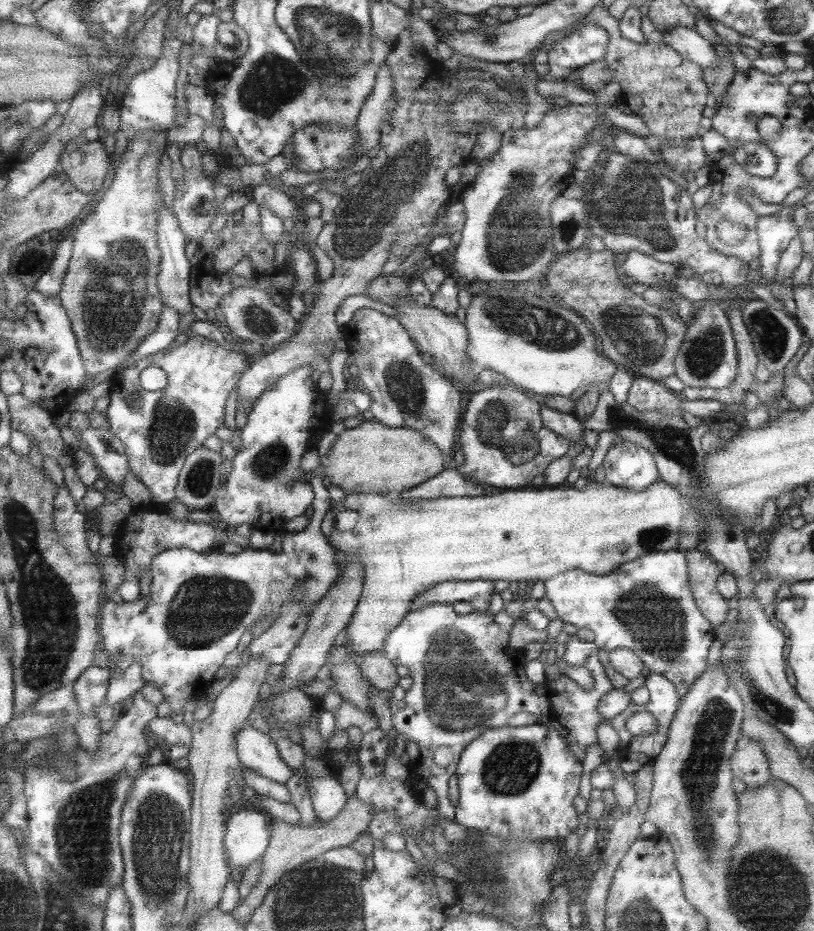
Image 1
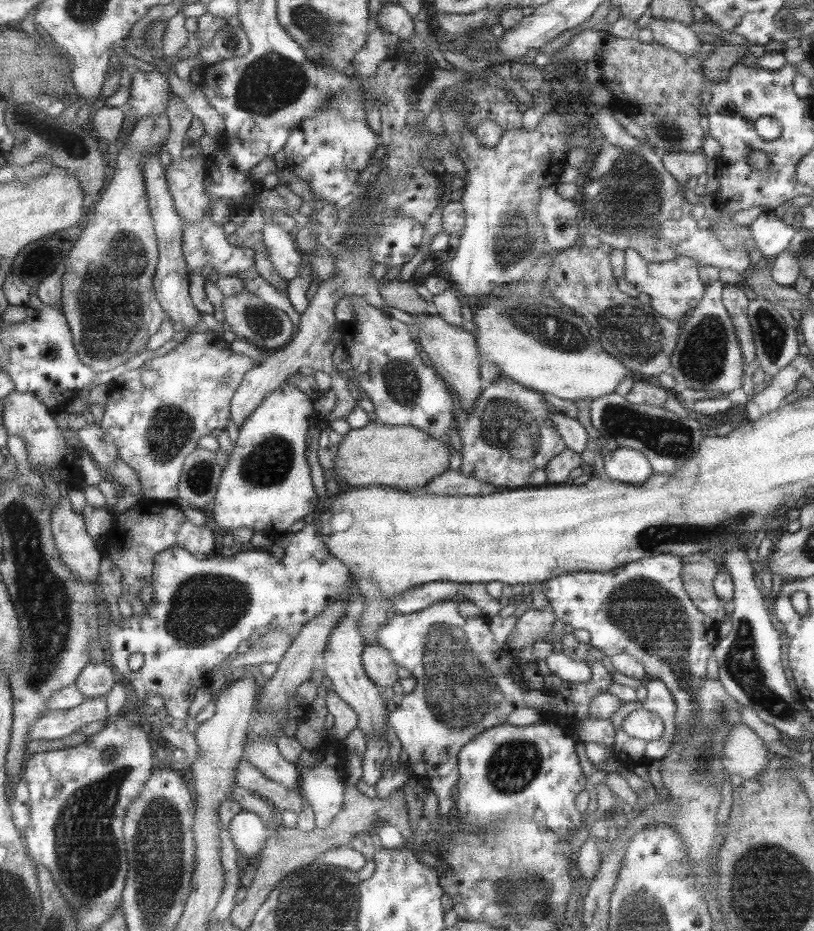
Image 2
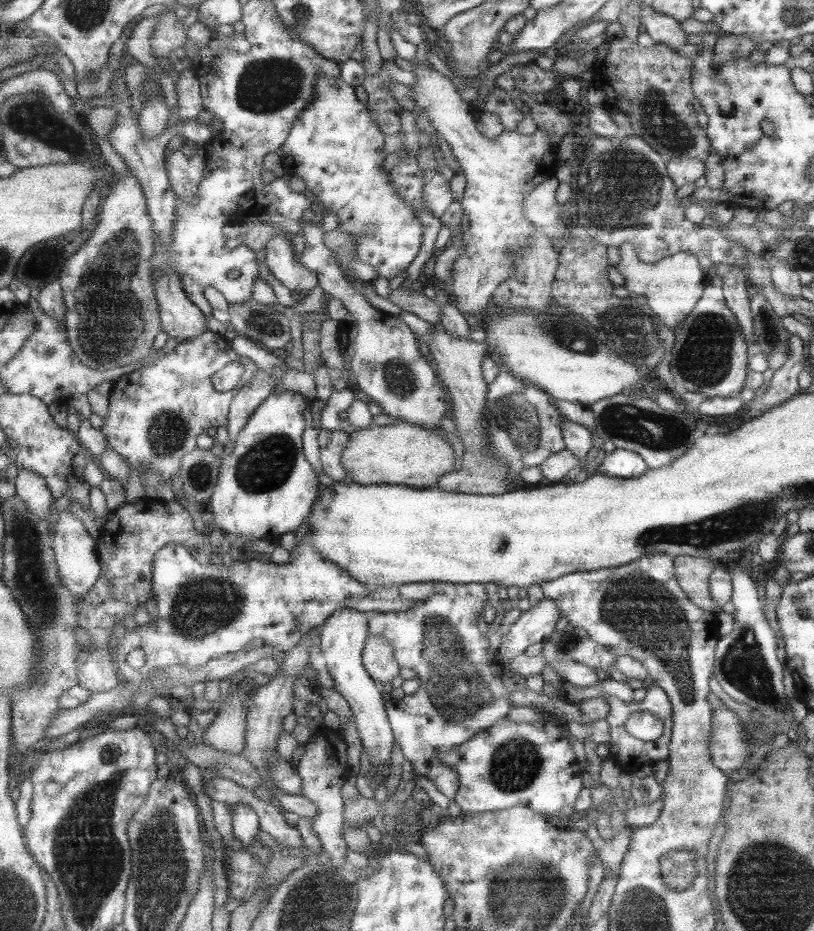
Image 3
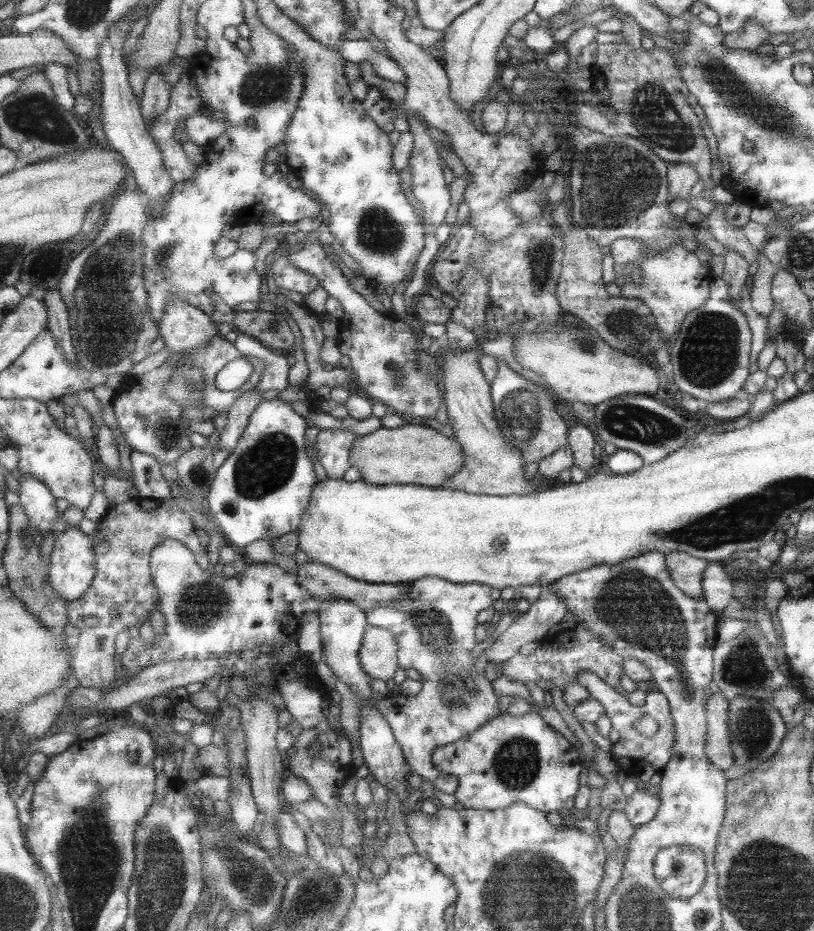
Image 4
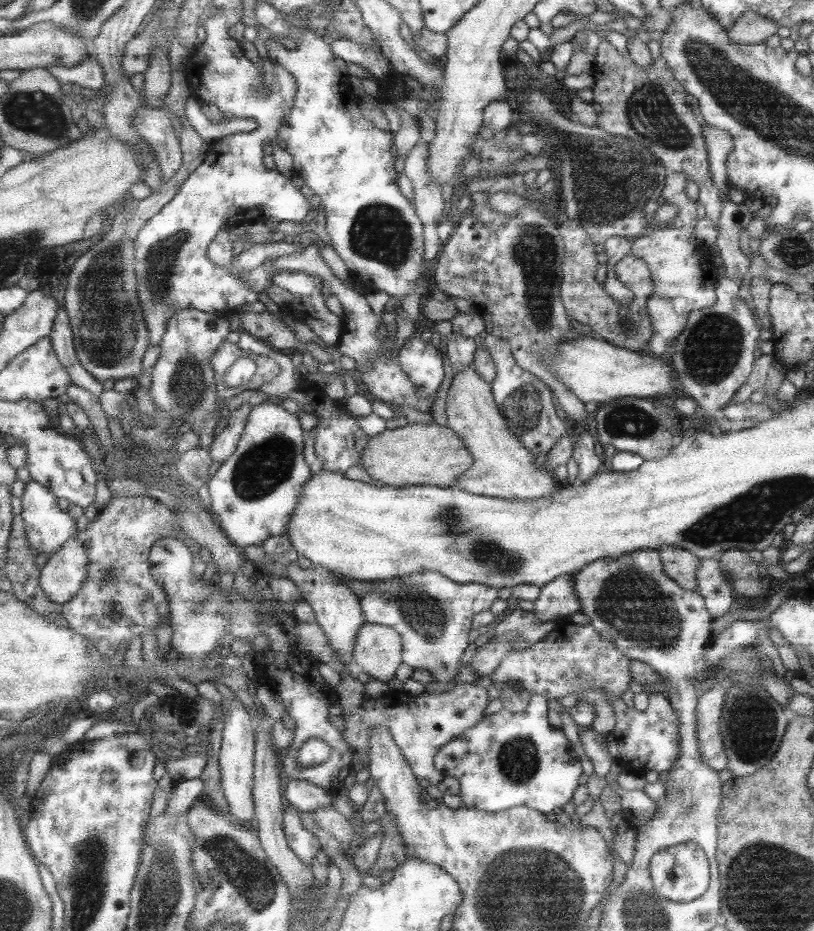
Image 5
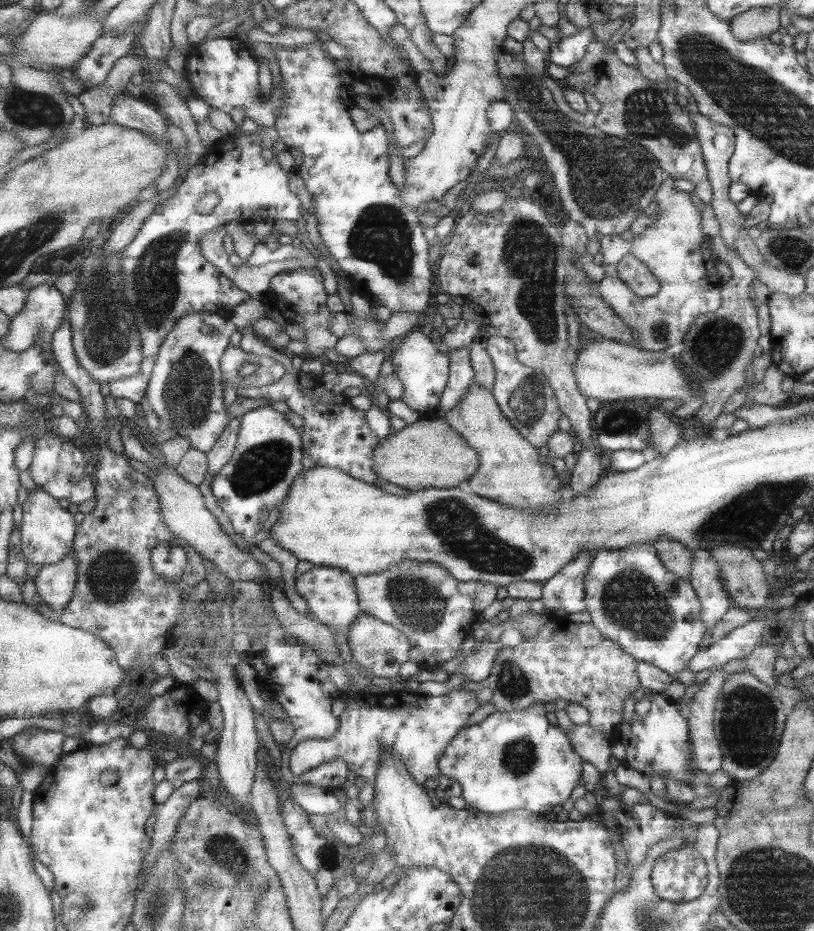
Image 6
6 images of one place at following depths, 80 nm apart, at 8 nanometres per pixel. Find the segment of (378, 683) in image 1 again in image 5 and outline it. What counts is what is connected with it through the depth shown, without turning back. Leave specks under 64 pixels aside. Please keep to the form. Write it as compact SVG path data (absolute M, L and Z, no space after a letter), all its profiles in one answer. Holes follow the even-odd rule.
M365 621L356 636L356 668L380 681L395 678L403 664L404 644L401 633L393 627Z

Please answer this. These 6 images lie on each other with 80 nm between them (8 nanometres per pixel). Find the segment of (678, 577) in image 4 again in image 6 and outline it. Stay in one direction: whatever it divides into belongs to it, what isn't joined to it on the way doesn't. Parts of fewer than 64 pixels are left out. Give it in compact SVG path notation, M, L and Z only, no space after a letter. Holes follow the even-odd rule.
M657 537L652 544L661 564L679 578L688 580L688 570L691 560L691 551L685 546L669 540L667 537Z

